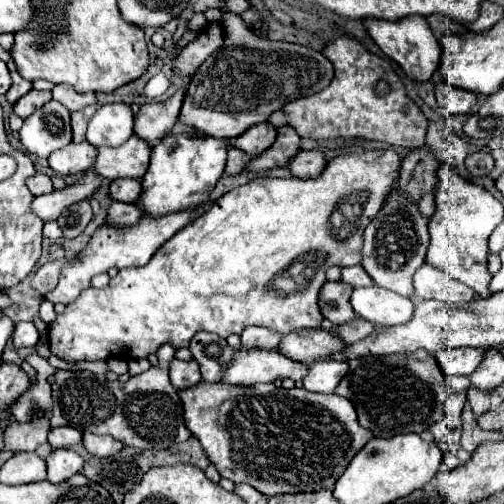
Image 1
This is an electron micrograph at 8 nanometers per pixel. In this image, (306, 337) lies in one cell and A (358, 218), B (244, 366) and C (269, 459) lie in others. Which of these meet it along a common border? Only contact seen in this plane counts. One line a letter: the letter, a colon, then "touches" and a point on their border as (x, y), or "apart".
A: touches (301, 328)
B: touches (291, 358)
C: apart

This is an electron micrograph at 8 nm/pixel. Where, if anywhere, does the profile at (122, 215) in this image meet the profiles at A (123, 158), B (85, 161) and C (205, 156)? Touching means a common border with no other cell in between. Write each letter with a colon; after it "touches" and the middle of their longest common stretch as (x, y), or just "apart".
A: apart
B: apart
C: touches (140, 207)

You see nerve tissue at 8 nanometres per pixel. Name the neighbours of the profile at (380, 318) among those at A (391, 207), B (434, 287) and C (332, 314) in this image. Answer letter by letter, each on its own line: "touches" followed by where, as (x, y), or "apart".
A: touches (391, 290)
B: touches (425, 298)
C: touches (351, 304)

